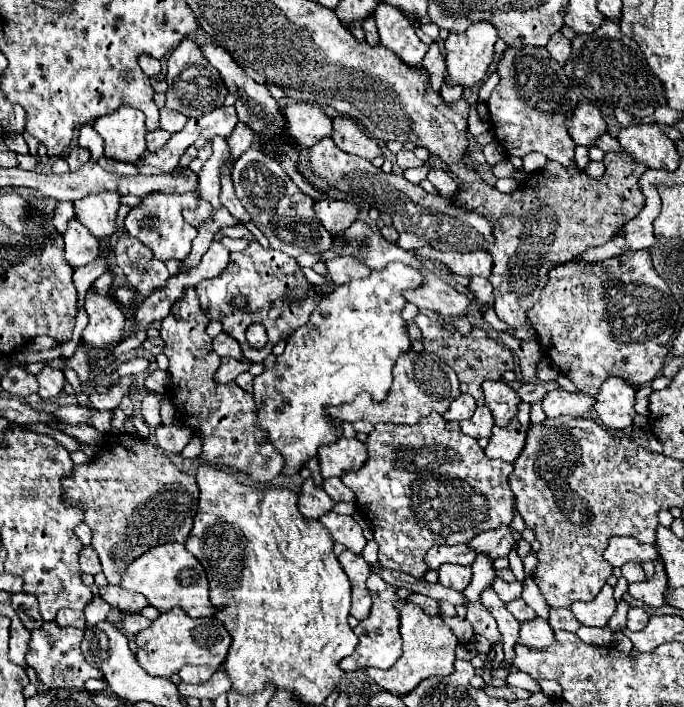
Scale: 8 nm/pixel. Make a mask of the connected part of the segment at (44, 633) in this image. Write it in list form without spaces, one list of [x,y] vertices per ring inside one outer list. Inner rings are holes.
[[[56,621],[44,623],[40,629],[32,633],[30,647],[26,653],[26,663],[36,669],[38,679],[46,689],[56,689],[56,687],[76,687],[82,689],[88,679],[102,679],[100,669],[94,669],[92,665],[86,663],[82,651],[80,651],[80,641],[84,637],[82,629],[76,627],[60,627]]]

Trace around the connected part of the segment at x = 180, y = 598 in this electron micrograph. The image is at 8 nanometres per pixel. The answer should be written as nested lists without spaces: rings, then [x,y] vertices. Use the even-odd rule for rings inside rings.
[[[164,543],[140,555],[122,573],[120,587],[142,593],[148,599],[148,603],[162,613],[174,607],[180,607],[192,619],[210,617],[214,613],[214,607],[208,601],[206,573],[200,561],[196,561],[196,557],[192,557],[192,553],[188,553],[182,543]]]

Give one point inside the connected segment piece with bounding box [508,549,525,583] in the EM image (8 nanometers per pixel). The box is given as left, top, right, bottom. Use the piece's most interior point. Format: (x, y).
(516, 565)

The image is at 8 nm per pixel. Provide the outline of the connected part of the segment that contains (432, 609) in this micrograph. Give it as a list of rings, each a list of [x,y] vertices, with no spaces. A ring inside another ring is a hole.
[[[410,595],[408,601],[416,601],[416,603],[420,603],[422,609],[428,611],[428,613],[440,613],[440,609],[438,609],[438,601],[434,601],[434,599],[426,597],[426,595]]]

